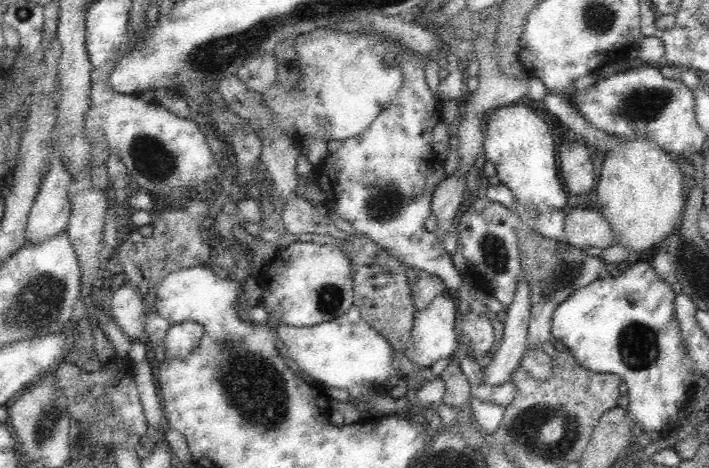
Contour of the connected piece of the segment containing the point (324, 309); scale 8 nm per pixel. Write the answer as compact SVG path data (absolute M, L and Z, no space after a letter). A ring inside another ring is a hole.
M296 241L280 247L275 257L258 274L257 280L263 288L261 304L274 321L288 326L314 326L342 316L353 305L352 271L348 255L340 245Z

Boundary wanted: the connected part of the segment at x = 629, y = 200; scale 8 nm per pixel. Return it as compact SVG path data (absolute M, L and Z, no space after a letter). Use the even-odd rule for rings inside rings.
M636 138L624 139L624 143L614 152L602 159L600 177L596 184L596 195L600 214L608 221L612 232L616 235L618 245L626 247L626 250L643 252L654 246L661 246L670 234L674 232L676 220L682 216L685 207L685 190L682 186L682 176L688 164L676 159L669 153L660 149L650 139Z

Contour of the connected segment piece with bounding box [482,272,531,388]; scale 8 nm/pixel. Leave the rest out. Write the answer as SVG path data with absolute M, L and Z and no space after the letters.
M522 272L515 297L507 306L507 316L503 321L504 338L500 342L500 348L498 348L492 357L492 362L483 372L482 384L487 384L488 387L495 386L496 388L500 388L501 385L510 382L512 374L521 367L521 361L528 348L530 306L530 289L528 289L528 281L526 281L526 277L524 277L524 273Z

